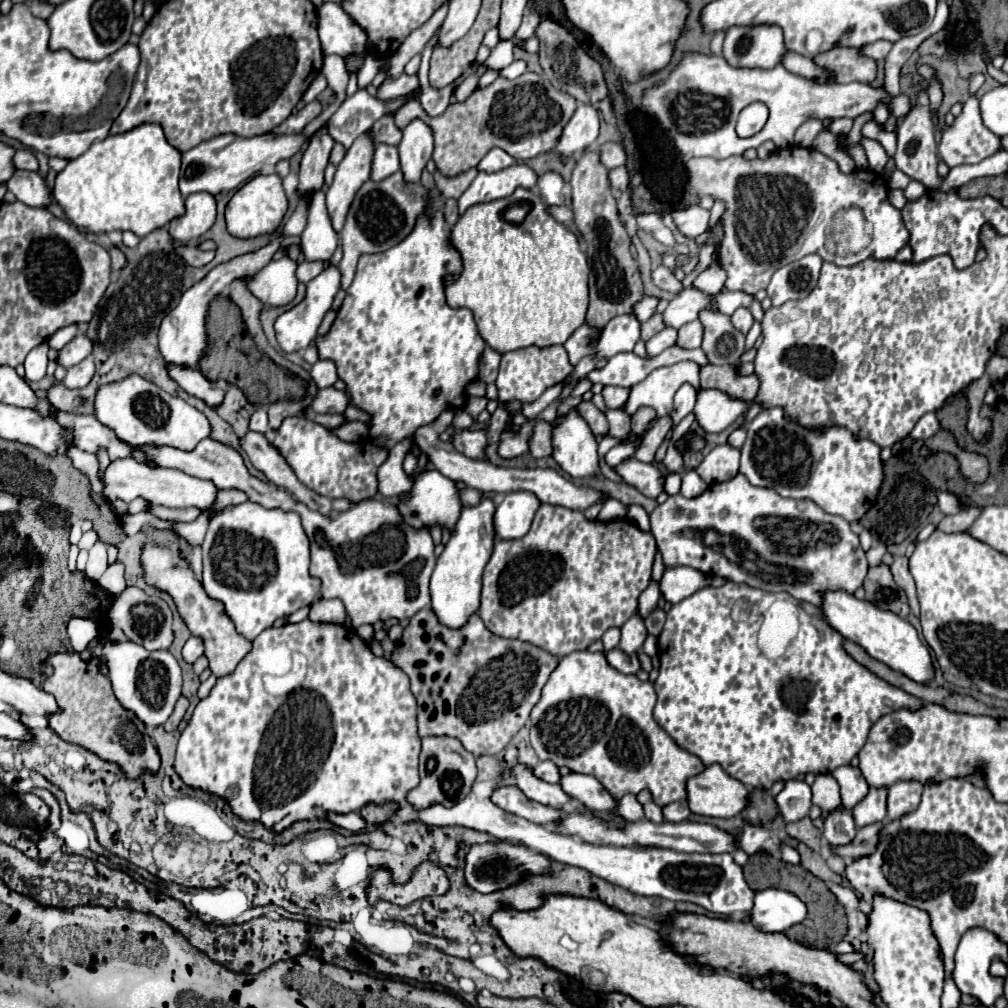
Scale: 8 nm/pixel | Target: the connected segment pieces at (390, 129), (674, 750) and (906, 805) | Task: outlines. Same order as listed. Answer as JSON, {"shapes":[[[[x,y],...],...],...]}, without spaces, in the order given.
{"shapes":[[[[388,114],[388,116],[382,116],[380,120],[376,120],[376,124],[368,130],[370,138],[374,144],[392,144],[392,146],[398,146],[400,140],[402,140],[402,132],[394,121],[394,116]]],[[[572,652],[560,658],[552,670],[548,682],[542,688],[542,698],[532,708],[528,730],[530,744],[540,760],[552,760],[556,766],[566,766],[572,772],[592,774],[602,786],[620,800],[624,794],[638,794],[642,790],[652,792],[652,800],[658,806],[668,806],[678,800],[686,800],[688,778],[700,774],[704,764],[690,752],[682,750],[652,718],[656,704],[656,692],[650,682],[638,680],[634,674],[622,674],[614,670],[602,652]]],[[[896,782],[888,788],[888,820],[898,820],[900,816],[912,812],[920,804],[924,784],[920,782]]]]}

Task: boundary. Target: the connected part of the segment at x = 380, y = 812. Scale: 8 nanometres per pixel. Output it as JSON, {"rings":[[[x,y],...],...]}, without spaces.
{"rings":[[[386,802],[386,804],[368,804],[360,810],[362,818],[368,822],[368,824],[384,824],[388,822],[394,814],[396,814],[396,808],[398,804],[396,802]]]}

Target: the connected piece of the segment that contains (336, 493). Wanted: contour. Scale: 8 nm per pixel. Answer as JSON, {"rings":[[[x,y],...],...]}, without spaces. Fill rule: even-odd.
{"rings":[[[304,416],[284,418],[280,428],[276,430],[272,446],[278,448],[282,458],[294,470],[296,478],[306,488],[328,498],[348,498],[352,502],[360,502],[376,494],[378,488],[376,470],[388,456],[388,450],[374,446],[370,440],[358,444],[344,442],[338,436],[330,434],[324,426],[310,422]]]}

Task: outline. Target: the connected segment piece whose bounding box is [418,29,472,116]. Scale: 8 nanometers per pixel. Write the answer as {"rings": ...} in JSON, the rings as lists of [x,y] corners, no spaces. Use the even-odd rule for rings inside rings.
{"rings":[[[440,29],[436,31],[436,34],[434,34],[431,40],[429,40],[428,44],[426,44],[422,51],[421,64],[418,70],[418,78],[422,89],[421,96],[419,97],[420,104],[422,104],[422,108],[424,108],[426,112],[430,112],[430,114],[434,112],[432,116],[436,116],[438,112],[444,112],[444,110],[446,110],[446,106],[449,106],[450,104],[451,91],[453,94],[454,89],[472,74],[472,66],[470,66],[470,68],[452,82],[452,84],[445,87],[443,92],[436,92],[436,90],[430,86],[428,80],[429,62],[436,40],[438,39],[438,32],[440,32]]]}

